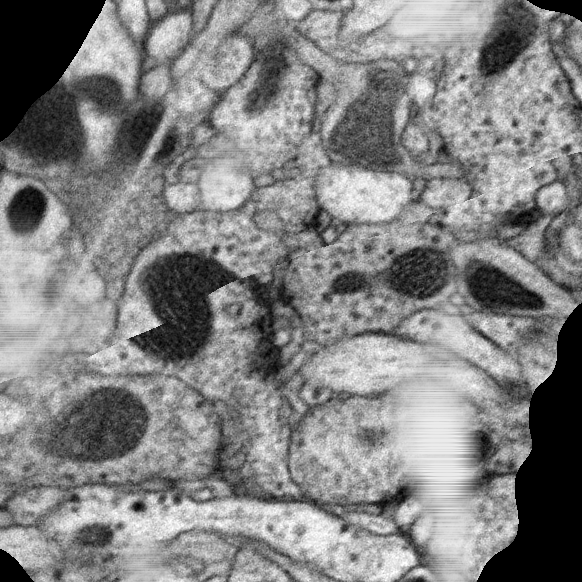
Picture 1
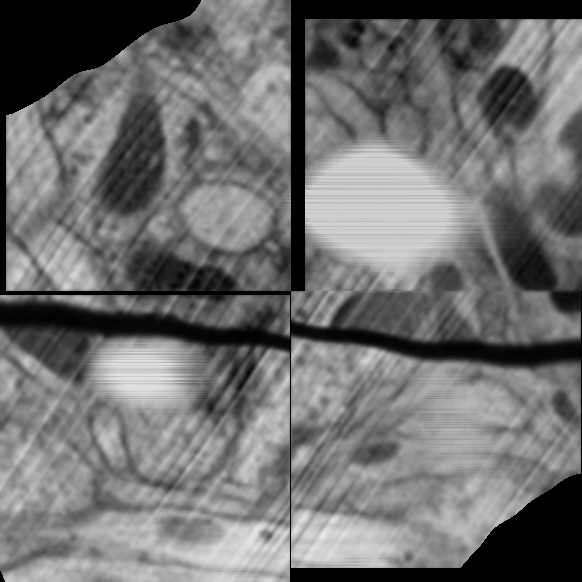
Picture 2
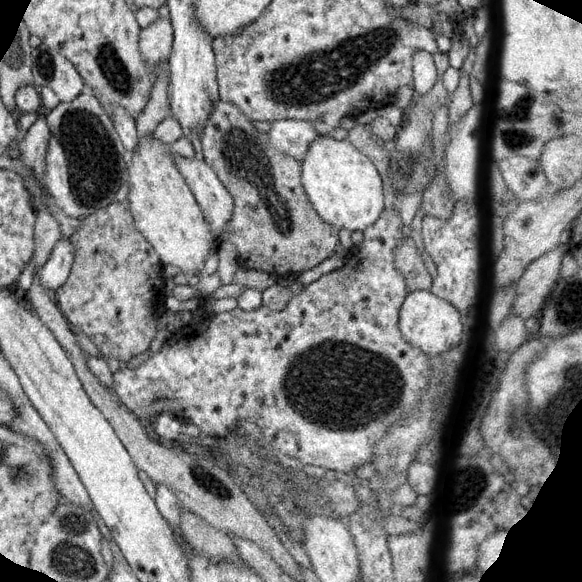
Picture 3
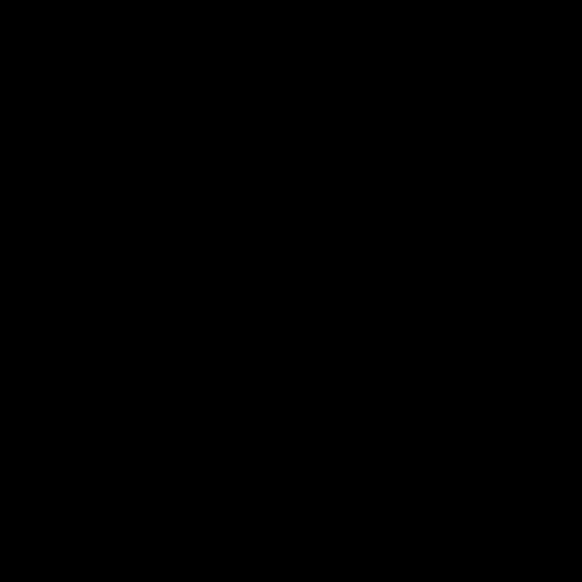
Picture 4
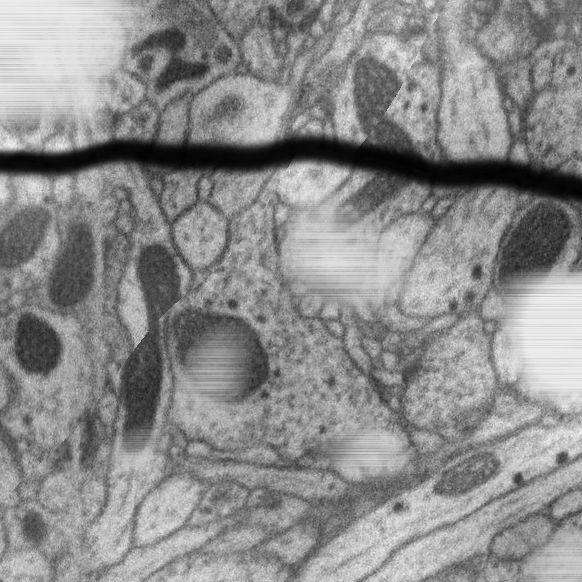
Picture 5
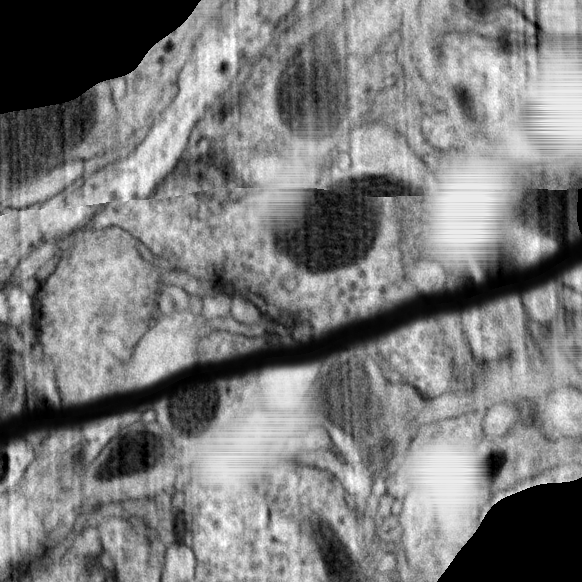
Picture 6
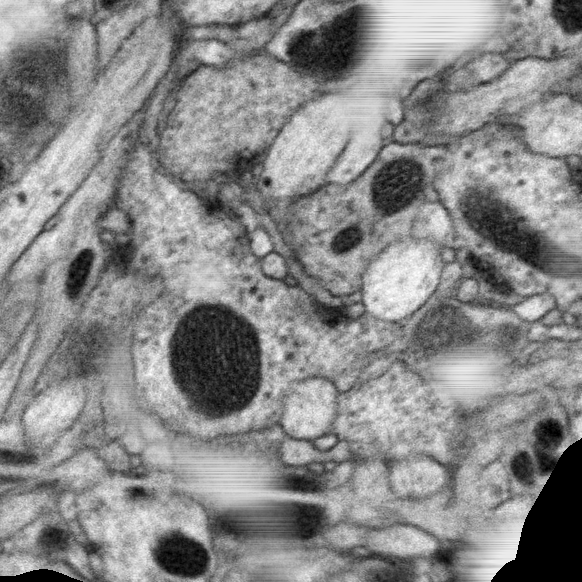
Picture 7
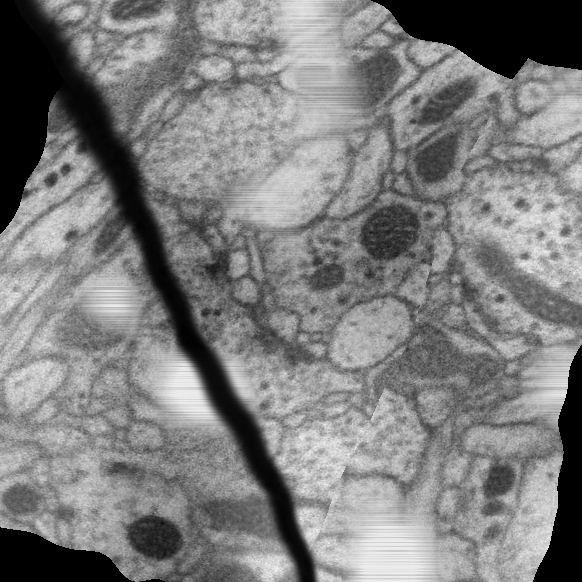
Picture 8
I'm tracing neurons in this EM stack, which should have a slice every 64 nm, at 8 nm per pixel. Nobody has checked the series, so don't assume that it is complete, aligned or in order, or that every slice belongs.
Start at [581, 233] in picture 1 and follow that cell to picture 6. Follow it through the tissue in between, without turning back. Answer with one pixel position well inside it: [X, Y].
[118, 536]

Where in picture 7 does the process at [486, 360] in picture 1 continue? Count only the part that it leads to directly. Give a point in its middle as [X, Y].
[360, 153]

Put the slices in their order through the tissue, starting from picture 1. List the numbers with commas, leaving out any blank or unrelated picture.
1, 6, 8, 7, 3, 2, 5

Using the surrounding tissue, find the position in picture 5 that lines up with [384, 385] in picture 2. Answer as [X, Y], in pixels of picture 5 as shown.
[244, 446]

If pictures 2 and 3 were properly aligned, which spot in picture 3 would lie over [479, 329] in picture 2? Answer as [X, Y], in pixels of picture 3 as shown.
[424, 456]

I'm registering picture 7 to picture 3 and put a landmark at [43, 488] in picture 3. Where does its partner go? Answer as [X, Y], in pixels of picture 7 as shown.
[14, 125]

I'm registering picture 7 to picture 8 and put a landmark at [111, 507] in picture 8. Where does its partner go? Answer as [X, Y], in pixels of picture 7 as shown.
[138, 535]

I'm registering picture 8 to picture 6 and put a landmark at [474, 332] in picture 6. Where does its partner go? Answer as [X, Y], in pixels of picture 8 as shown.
[380, 488]

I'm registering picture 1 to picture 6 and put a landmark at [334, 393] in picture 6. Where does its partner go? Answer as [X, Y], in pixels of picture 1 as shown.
[369, 148]

